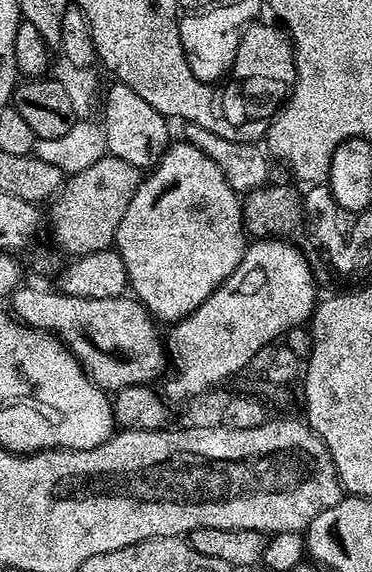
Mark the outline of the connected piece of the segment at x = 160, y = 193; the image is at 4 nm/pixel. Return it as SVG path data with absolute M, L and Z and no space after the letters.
M170 144L160 161L142 180L117 228L115 250L122 257L132 296L158 322L176 323L191 315L239 267L247 248L241 219L242 198L227 183L223 171L199 147Z

